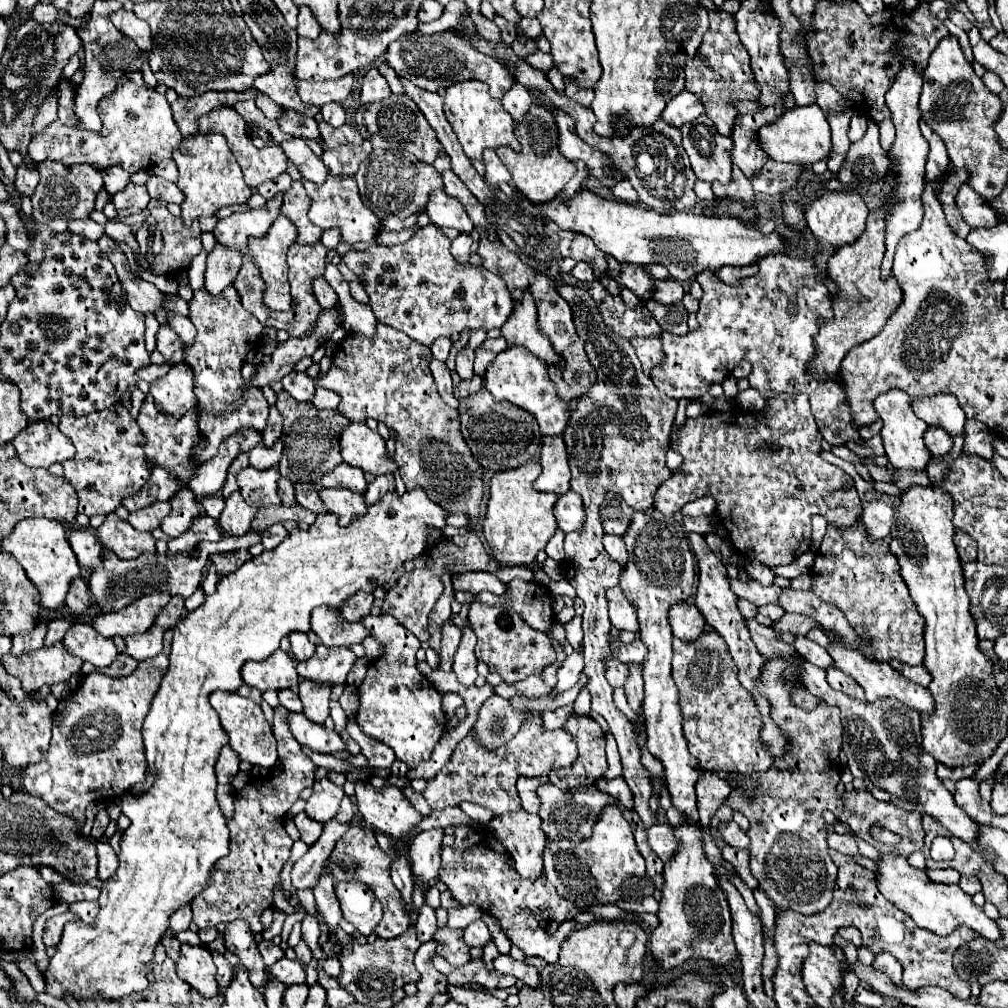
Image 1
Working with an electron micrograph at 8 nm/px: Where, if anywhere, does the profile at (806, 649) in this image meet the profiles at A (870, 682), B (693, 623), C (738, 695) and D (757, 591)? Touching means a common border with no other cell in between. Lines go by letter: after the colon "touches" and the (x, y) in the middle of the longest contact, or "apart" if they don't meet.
A: touches (830, 657)
B: apart
C: apart
D: apart

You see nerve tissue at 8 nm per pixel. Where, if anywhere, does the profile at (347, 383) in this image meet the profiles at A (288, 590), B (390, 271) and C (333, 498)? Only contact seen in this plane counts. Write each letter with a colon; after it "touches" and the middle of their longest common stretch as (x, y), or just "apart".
A: touches (430, 498)
B: touches (403, 332)
C: apart

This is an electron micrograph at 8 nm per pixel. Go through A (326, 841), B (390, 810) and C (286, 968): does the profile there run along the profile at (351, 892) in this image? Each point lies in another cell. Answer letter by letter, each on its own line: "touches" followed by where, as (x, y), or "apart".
A: apart
B: apart
C: apart

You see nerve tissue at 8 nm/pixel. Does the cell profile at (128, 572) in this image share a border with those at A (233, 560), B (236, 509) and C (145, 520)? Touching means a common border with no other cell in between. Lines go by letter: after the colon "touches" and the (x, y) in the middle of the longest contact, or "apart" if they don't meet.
A: touches (233, 550)
B: touches (240, 535)
C: apart

